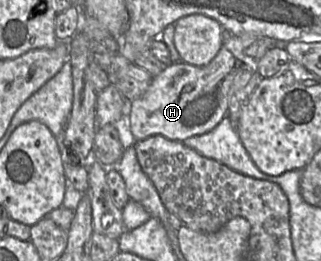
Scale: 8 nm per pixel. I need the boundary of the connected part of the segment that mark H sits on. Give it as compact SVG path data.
M257 35L232 36L231 39L223 42L218 54L206 66L193 66L183 61L166 66L159 75L153 77L146 93L131 102L130 127L135 140L140 141L159 135L171 141L183 142L190 137L210 132L227 116L230 77L241 69L257 72L258 63L268 50L286 49L286 45L284 41L270 41L267 37Z

